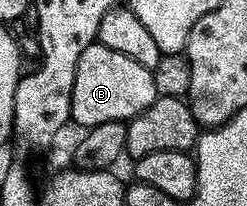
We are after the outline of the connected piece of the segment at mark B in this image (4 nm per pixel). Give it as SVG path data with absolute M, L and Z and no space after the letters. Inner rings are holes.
M98 41L90 43L81 53L81 61L77 61L77 73L73 81L73 93L71 94L70 122L76 123L79 129L105 125L105 121L130 121L139 115L157 98L155 94L155 82L149 69L145 65L137 65L133 57L125 53L117 53L117 49L109 49Z

